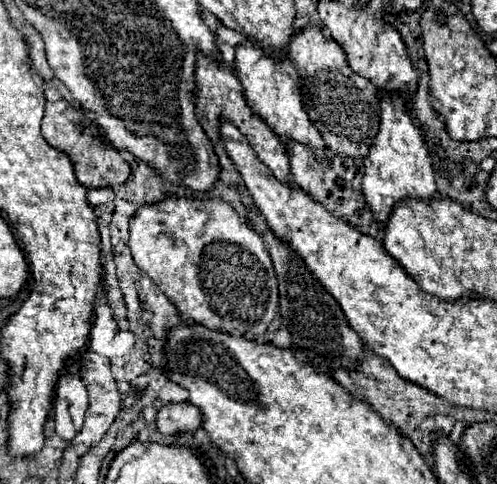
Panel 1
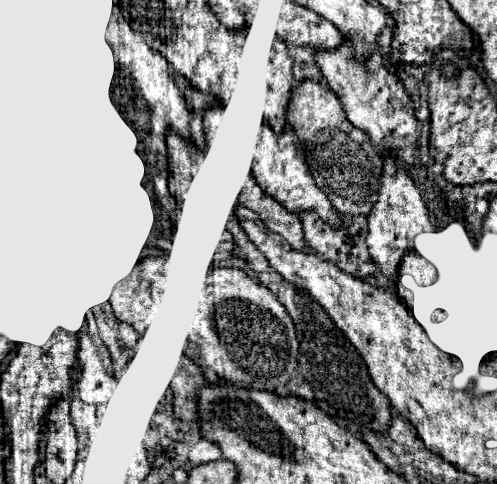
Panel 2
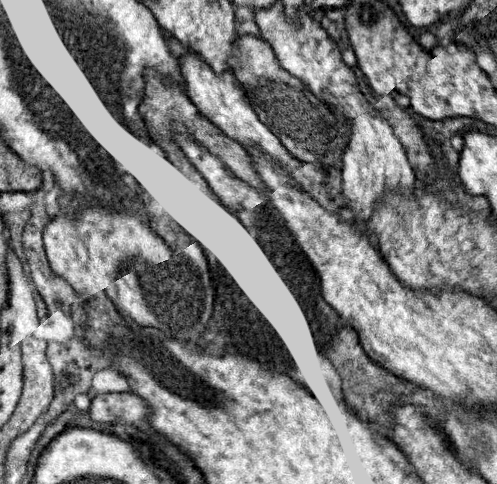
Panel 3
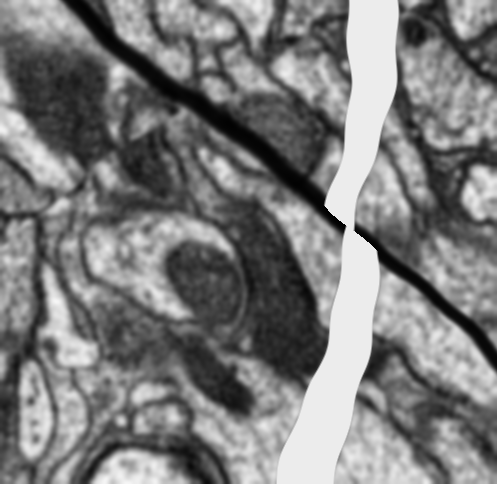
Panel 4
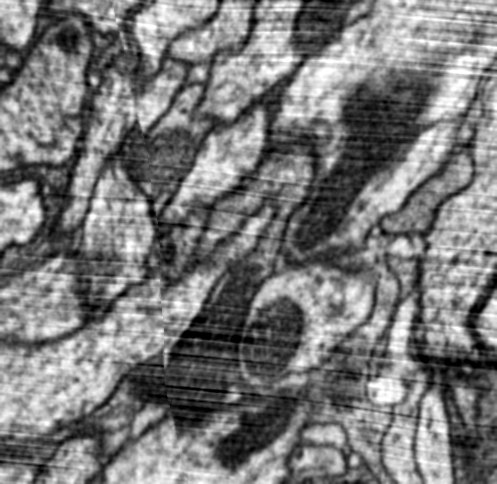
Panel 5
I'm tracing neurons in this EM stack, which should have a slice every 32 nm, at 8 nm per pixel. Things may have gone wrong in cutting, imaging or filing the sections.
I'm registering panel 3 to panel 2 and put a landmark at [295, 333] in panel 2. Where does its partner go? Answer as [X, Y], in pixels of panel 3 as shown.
[211, 279]

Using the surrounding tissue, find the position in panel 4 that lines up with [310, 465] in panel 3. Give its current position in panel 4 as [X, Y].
[368, 473]

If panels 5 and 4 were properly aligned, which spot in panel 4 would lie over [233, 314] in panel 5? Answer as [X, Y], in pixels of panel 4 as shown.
[255, 258]

